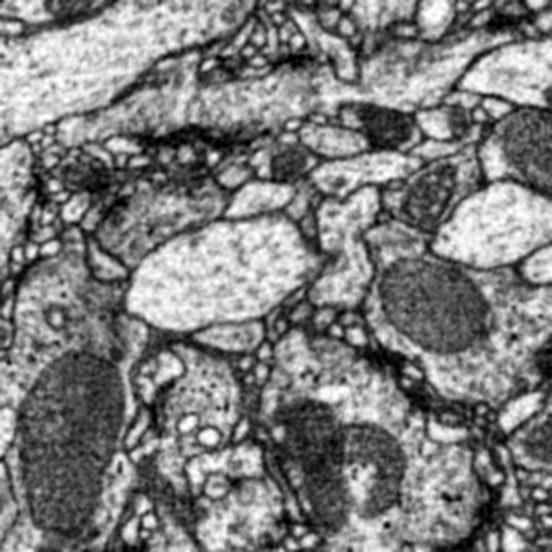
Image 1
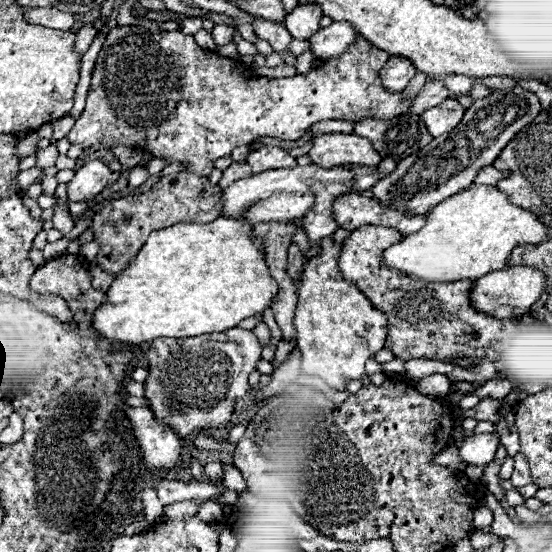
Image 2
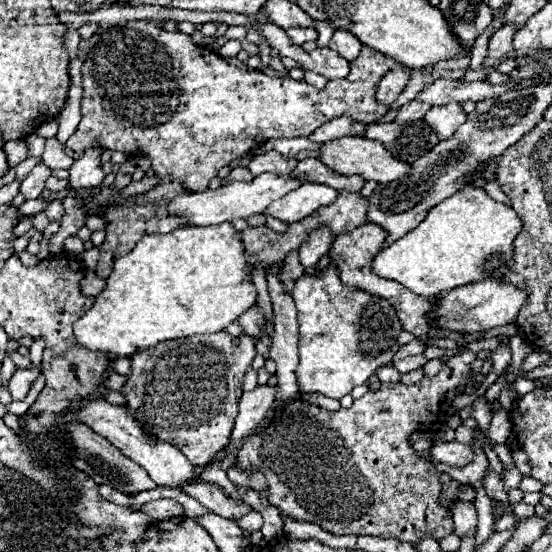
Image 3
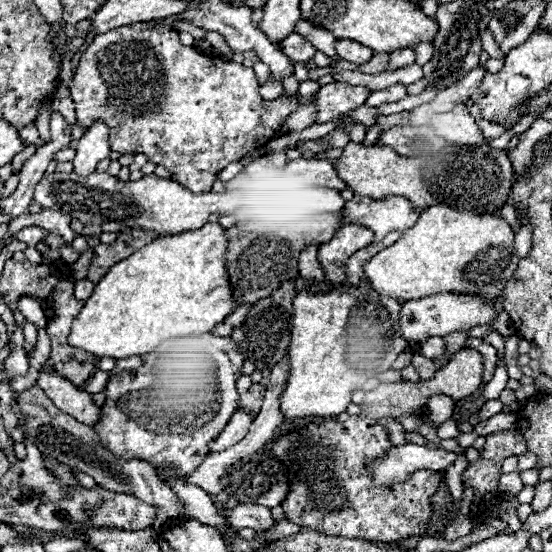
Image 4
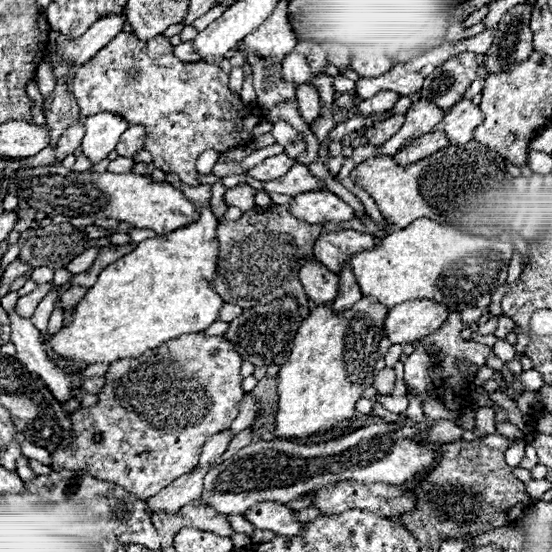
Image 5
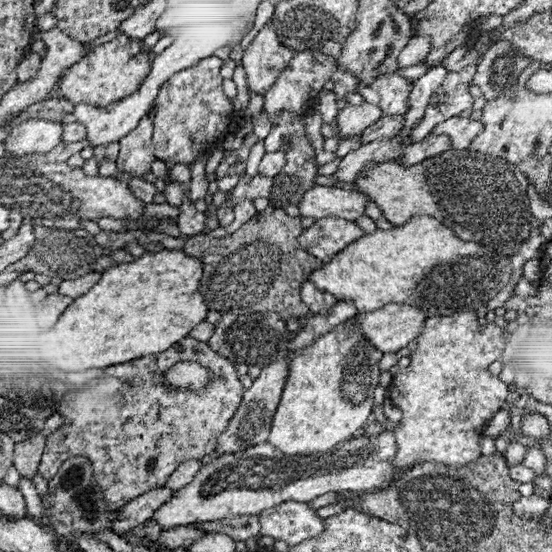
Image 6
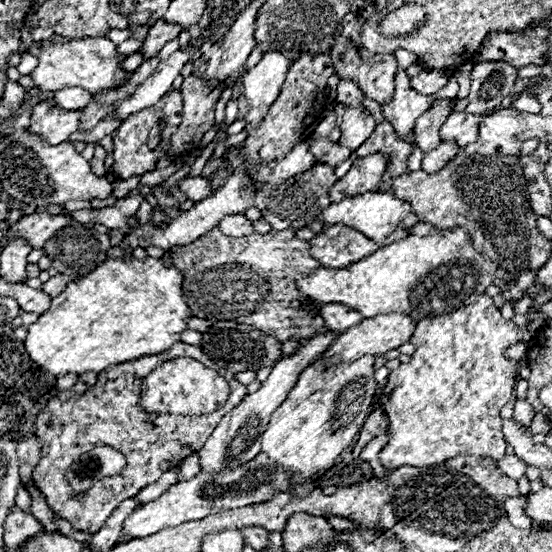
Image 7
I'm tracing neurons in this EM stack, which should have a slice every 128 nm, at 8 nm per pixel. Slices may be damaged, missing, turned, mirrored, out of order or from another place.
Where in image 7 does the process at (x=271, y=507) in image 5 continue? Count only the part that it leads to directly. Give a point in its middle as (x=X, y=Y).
(x=300, y=531)

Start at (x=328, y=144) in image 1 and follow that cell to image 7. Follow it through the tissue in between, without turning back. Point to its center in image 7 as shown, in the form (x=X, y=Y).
(x=487, y=193)

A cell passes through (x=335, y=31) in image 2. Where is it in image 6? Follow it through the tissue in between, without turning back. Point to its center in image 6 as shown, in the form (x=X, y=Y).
(x=390, y=92)

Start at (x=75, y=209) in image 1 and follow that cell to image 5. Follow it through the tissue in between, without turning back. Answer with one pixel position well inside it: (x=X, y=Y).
(x=103, y=130)

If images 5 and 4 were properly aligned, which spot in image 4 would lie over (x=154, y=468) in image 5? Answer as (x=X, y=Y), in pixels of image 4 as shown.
(x=152, y=467)

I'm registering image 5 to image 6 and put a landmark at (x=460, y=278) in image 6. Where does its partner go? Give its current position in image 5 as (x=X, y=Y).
(x=457, y=280)

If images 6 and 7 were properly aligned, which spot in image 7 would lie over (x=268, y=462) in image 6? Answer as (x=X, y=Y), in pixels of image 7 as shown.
(x=267, y=461)

